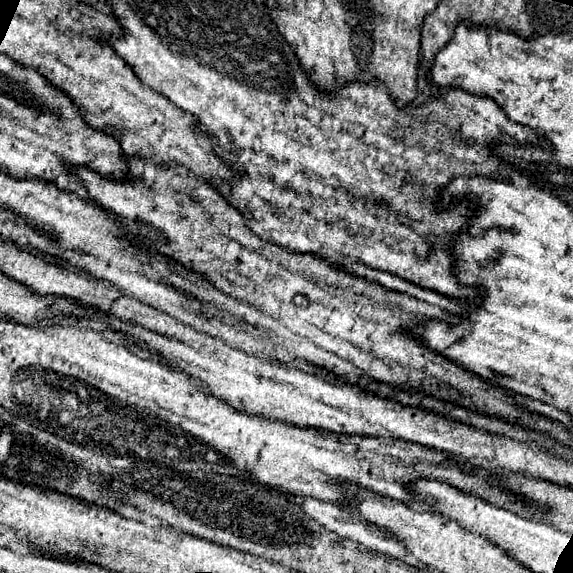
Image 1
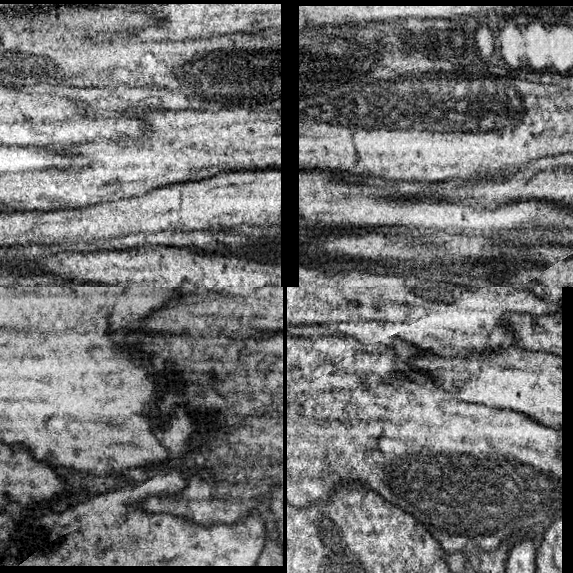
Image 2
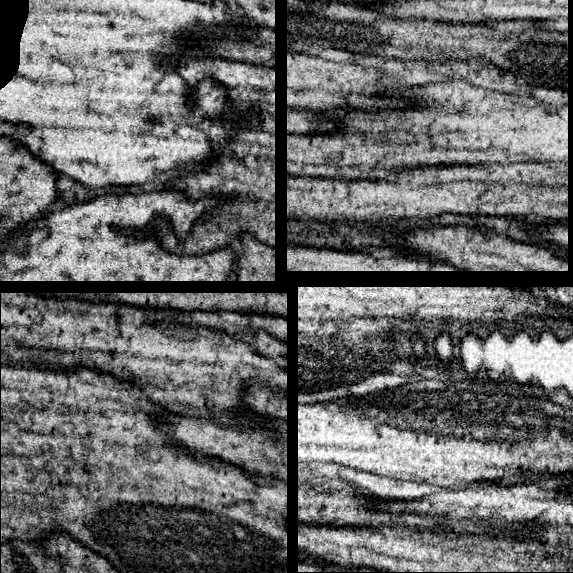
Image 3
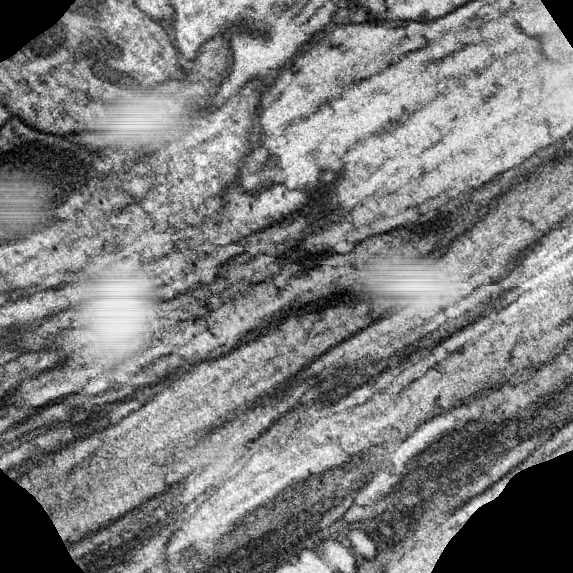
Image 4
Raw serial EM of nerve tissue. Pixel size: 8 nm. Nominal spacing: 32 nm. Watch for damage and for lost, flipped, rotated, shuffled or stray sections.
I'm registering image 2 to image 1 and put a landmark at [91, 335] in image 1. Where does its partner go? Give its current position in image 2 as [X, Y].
[470, 178]

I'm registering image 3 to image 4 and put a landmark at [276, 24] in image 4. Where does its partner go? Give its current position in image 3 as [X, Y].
[143, 226]

